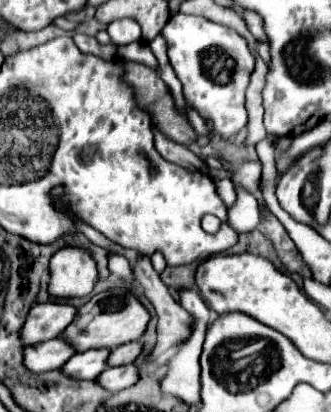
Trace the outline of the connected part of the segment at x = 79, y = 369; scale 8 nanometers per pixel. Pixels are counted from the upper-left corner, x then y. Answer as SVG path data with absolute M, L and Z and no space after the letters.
M102 348L102 350L88 350L88 352L74 354L60 370L66 376L78 378L78 380L94 380L106 368L108 352L110 352L108 348Z

